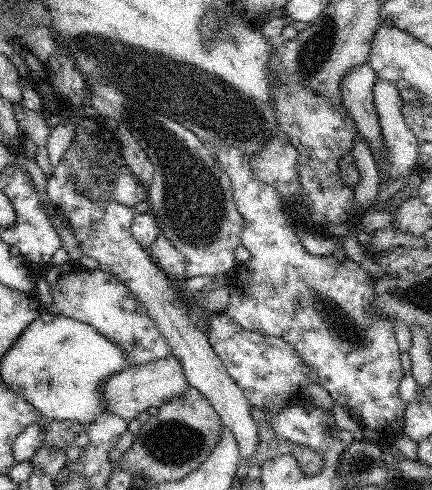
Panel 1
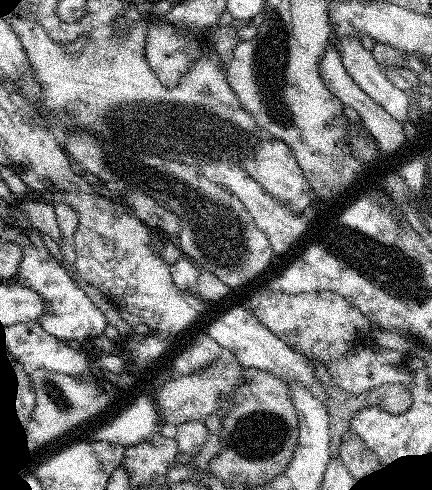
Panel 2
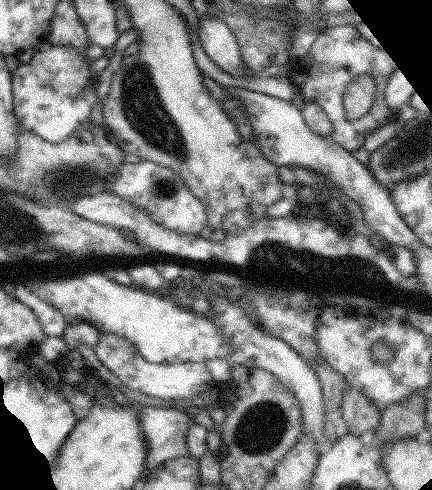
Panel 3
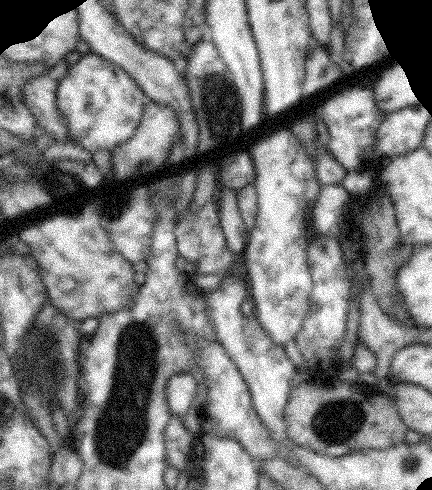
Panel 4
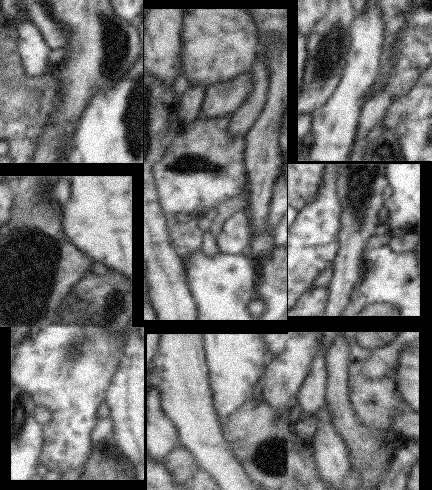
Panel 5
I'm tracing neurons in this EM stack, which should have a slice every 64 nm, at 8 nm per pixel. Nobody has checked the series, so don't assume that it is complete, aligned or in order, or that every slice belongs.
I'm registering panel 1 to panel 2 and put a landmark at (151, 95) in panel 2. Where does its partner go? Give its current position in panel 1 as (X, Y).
(184, 59)

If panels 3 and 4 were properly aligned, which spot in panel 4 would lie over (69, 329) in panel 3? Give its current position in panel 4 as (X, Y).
(325, 193)

